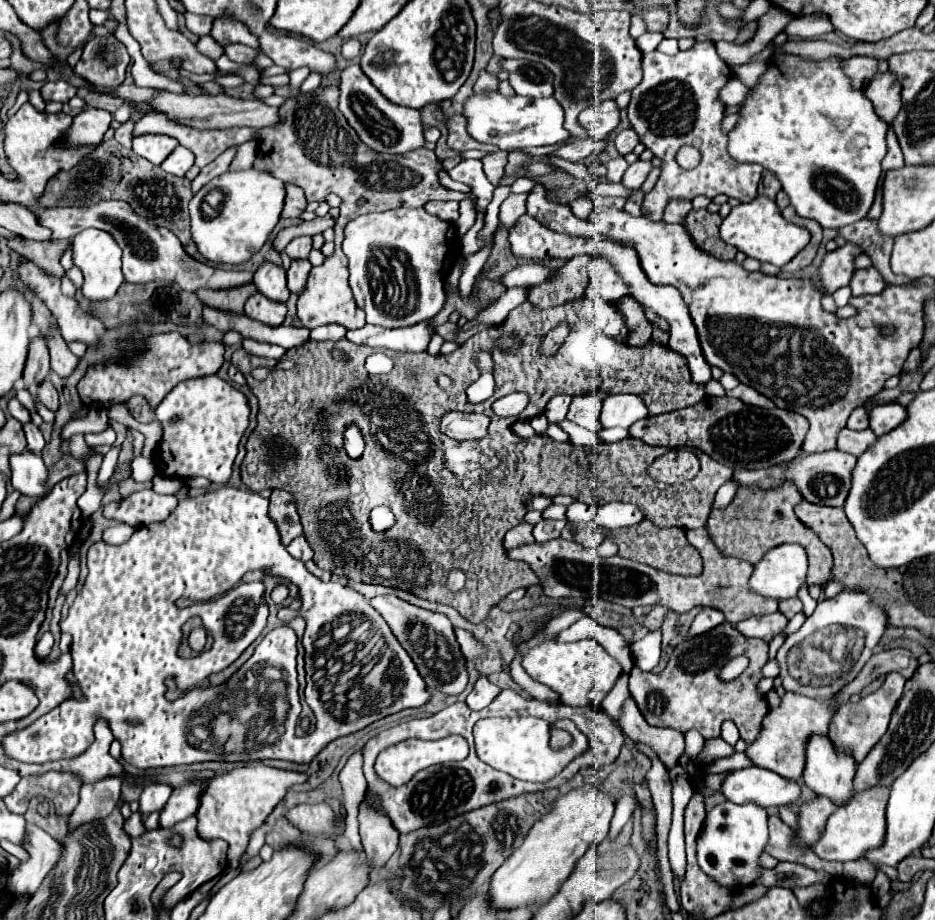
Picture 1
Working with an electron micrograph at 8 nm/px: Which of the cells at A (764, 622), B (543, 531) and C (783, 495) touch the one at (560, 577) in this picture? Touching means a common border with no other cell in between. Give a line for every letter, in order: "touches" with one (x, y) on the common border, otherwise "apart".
A: touches (756, 614)
B: touches (546, 541)
C: touches (722, 554)

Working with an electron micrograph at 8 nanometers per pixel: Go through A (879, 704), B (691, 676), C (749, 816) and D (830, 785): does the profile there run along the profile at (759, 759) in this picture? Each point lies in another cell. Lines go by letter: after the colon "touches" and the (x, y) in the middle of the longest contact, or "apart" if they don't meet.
A: touches (830, 720)
B: touches (760, 728)
C: apart
D: touches (804, 750)

